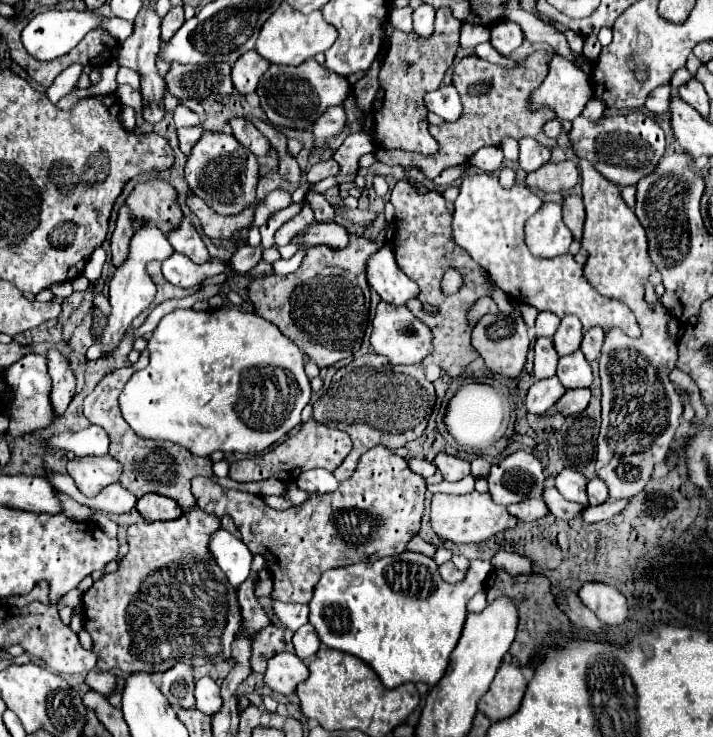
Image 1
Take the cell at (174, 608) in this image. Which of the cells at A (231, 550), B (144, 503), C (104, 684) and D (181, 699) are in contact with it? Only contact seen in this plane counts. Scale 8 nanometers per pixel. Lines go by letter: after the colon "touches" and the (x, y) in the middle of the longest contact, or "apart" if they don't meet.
A: touches (215, 561)
B: touches (162, 520)
C: touches (107, 668)
D: touches (175, 664)

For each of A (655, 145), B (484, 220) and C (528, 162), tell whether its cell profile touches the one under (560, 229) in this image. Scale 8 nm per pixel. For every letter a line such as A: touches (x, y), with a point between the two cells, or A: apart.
A: apart
B: touches (527, 243)
C: apart

